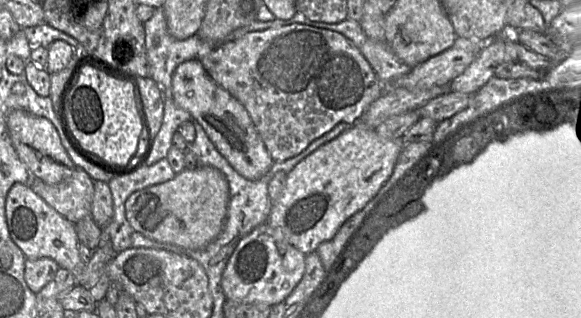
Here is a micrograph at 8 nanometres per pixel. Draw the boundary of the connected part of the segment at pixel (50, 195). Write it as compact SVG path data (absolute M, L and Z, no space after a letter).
M80 167L58 184L48 184L32 176L27 185L73 224L91 215L94 181Z

